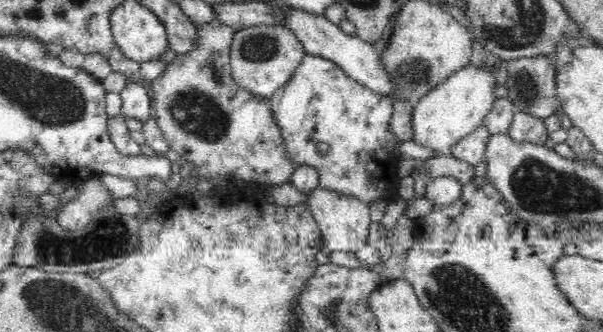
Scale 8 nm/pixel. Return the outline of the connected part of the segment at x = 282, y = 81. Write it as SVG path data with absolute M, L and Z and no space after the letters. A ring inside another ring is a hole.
M257 25L236 31L231 45L231 68L236 84L252 94L266 98L287 85L306 54L304 45L293 30L283 27Z

